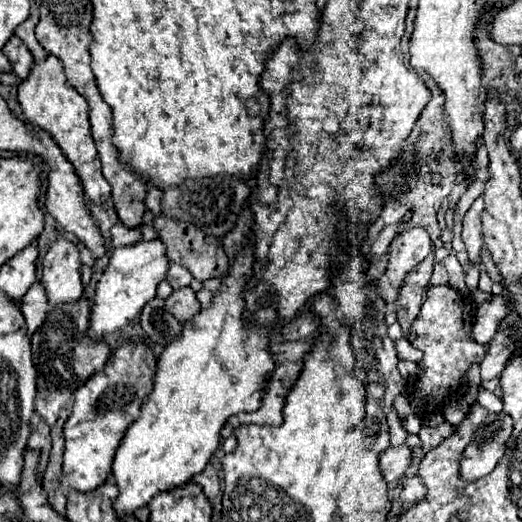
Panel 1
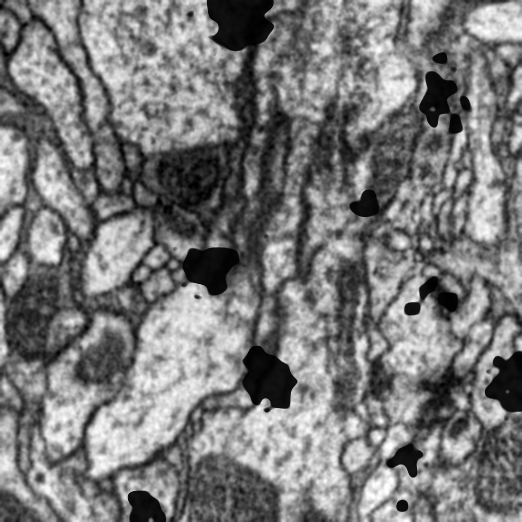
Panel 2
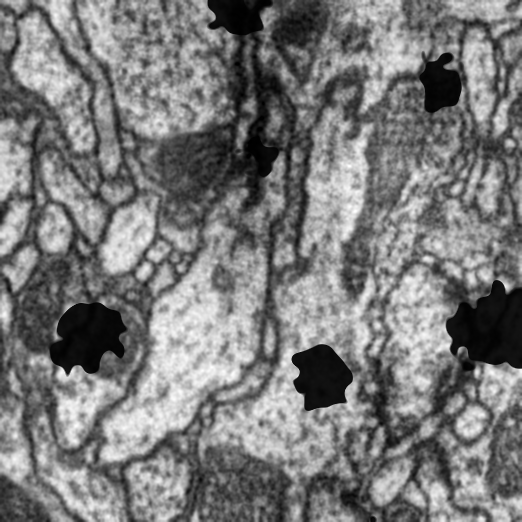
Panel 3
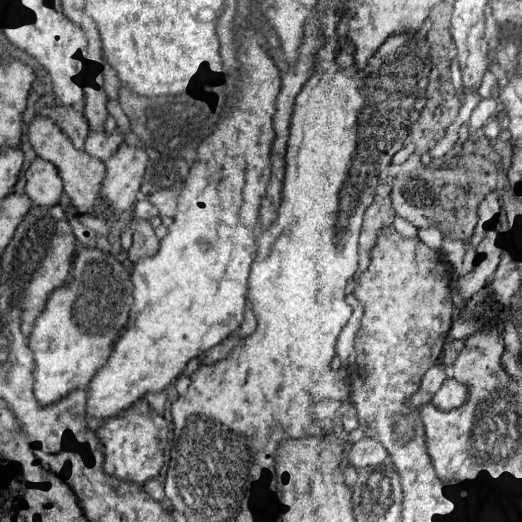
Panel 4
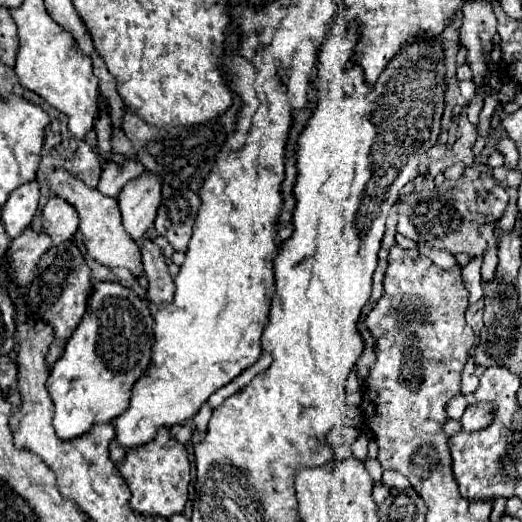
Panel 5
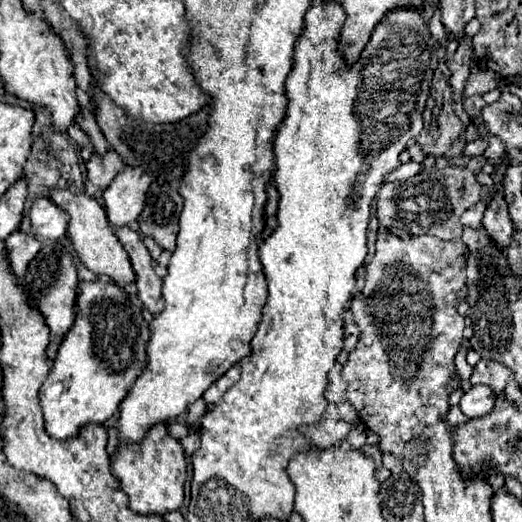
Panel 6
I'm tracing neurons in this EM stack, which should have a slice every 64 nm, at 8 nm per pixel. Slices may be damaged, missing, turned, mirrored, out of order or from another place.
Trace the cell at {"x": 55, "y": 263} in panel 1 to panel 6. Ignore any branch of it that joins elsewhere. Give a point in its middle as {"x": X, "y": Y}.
{"x": 48, "y": 220}

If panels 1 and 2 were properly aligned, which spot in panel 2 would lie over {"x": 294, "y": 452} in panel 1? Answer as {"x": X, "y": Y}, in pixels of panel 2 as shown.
{"x": 264, "y": 438}

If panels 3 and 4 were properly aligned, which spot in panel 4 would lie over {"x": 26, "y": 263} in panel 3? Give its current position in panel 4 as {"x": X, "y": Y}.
{"x": 10, "y": 220}

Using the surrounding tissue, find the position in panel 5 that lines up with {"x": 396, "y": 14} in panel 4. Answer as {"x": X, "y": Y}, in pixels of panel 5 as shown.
{"x": 404, "y": 42}

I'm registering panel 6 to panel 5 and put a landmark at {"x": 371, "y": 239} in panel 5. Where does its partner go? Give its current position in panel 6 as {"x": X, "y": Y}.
{"x": 358, "y": 231}

